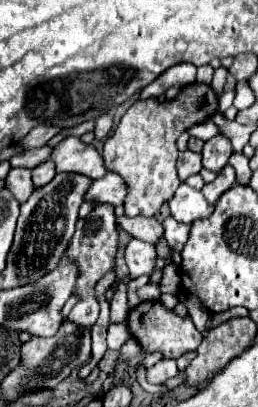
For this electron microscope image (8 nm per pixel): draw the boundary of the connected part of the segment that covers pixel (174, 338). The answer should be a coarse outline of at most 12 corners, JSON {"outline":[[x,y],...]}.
{"outline":[[160,301],[138,303],[128,329],[142,351],[178,359],[202,333]]}

